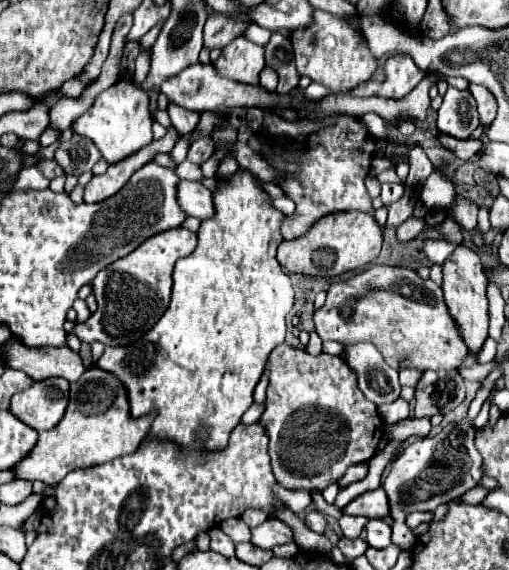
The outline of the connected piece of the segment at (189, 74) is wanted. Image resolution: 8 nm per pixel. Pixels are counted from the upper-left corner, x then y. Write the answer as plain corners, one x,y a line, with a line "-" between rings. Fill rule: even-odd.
213,62
209,64
193,64
191,68
185,68
183,72
171,76
171,80
167,80
167,84
163,84
161,92
165,96
169,96
175,104
193,110
193,112
203,112
203,110
213,110
217,106
229,106
229,108
263,108
263,106
275,106
279,100
283,100
285,104
291,104
289,96
277,96
273,92
267,92
261,86
249,86
249,84
239,84
235,80
227,80
223,76
219,76
215,72

